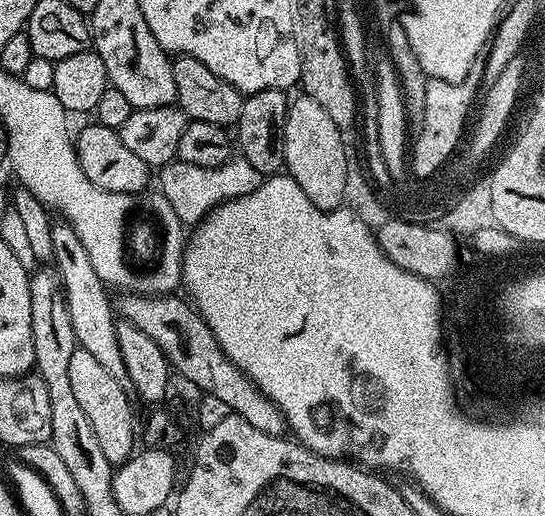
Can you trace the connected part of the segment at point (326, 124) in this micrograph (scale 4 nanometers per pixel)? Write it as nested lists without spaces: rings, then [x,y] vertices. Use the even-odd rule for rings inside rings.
[[[304,93],[298,95],[298,99],[294,98],[289,104],[287,121],[285,122],[285,136],[283,137],[284,170],[295,181],[299,181],[299,189],[303,189],[303,193],[307,193],[307,197],[311,197],[314,205],[324,211],[335,211],[345,201],[344,189],[347,186],[350,166],[345,160],[345,155],[341,155],[342,135],[335,130],[335,121],[331,121],[330,115],[323,109],[323,105],[319,105],[319,101],[315,101],[315,97]]]

